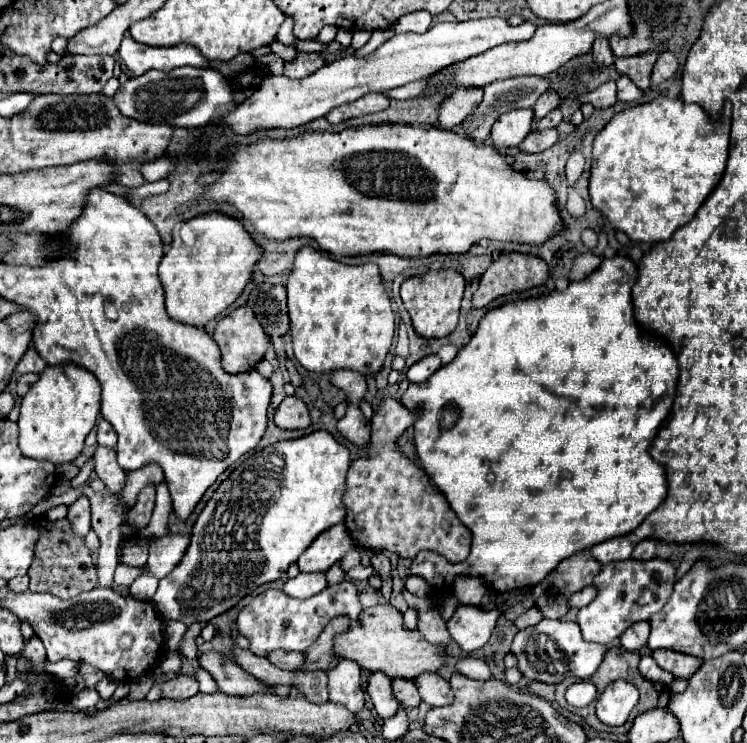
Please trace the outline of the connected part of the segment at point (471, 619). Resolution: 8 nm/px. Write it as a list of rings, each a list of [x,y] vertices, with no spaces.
[[[460,606],[448,622],[448,632],[464,652],[482,648],[498,620],[498,612],[484,612],[476,606]]]

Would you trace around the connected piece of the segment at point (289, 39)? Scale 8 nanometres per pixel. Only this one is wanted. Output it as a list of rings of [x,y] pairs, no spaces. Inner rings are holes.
[[[286,15],[283,24],[280,26],[277,33],[277,40],[286,45],[293,45],[293,20],[291,17]]]

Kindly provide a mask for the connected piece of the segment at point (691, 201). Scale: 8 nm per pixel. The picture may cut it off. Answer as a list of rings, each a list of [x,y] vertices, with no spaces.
[[[658,96],[658,98],[654,98],[654,100],[646,102],[646,104],[622,110],[604,126],[604,130],[594,140],[594,158],[592,158],[592,176],[590,176],[590,198],[592,198],[592,204],[610,220],[610,224],[616,230],[622,230],[632,240],[642,240],[642,242],[662,242],[662,240],[668,240],[674,234],[676,228],[680,228],[682,224],[692,220],[696,210],[702,206],[702,202],[710,196],[710,192],[720,182],[720,176],[724,176],[724,168],[726,168],[726,160],[728,160],[728,136],[730,136],[730,106],[728,106],[728,100],[724,100],[724,106],[722,106],[718,118],[712,118],[698,104],[684,102],[680,96],[672,98],[672,100],[666,98],[666,96]]]

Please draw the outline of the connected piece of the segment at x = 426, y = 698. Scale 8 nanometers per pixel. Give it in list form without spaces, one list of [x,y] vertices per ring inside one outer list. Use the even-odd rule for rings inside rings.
[[[424,672],[414,678],[414,684],[422,696],[422,702],[430,706],[446,706],[454,700],[450,684],[438,672]]]

